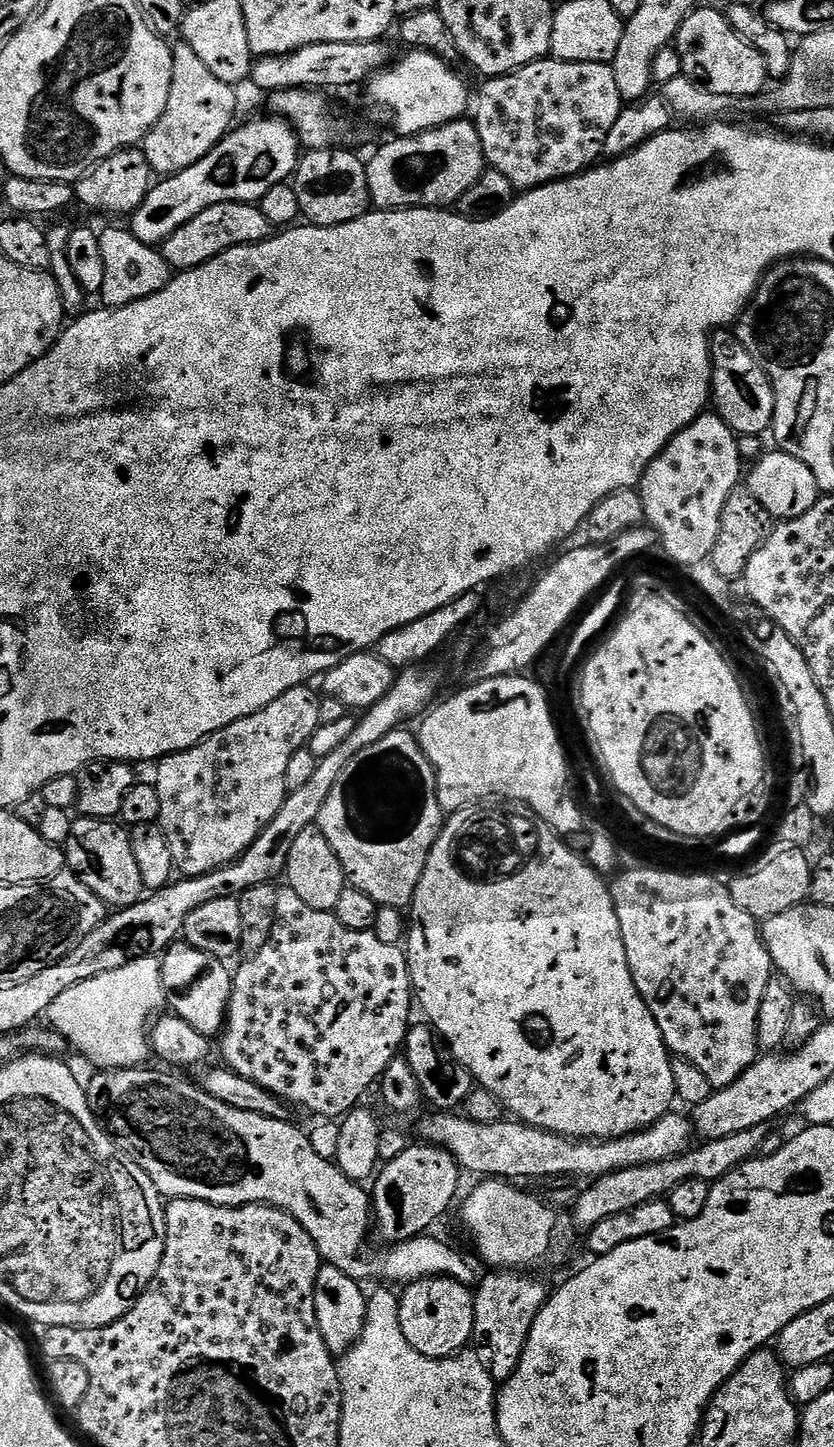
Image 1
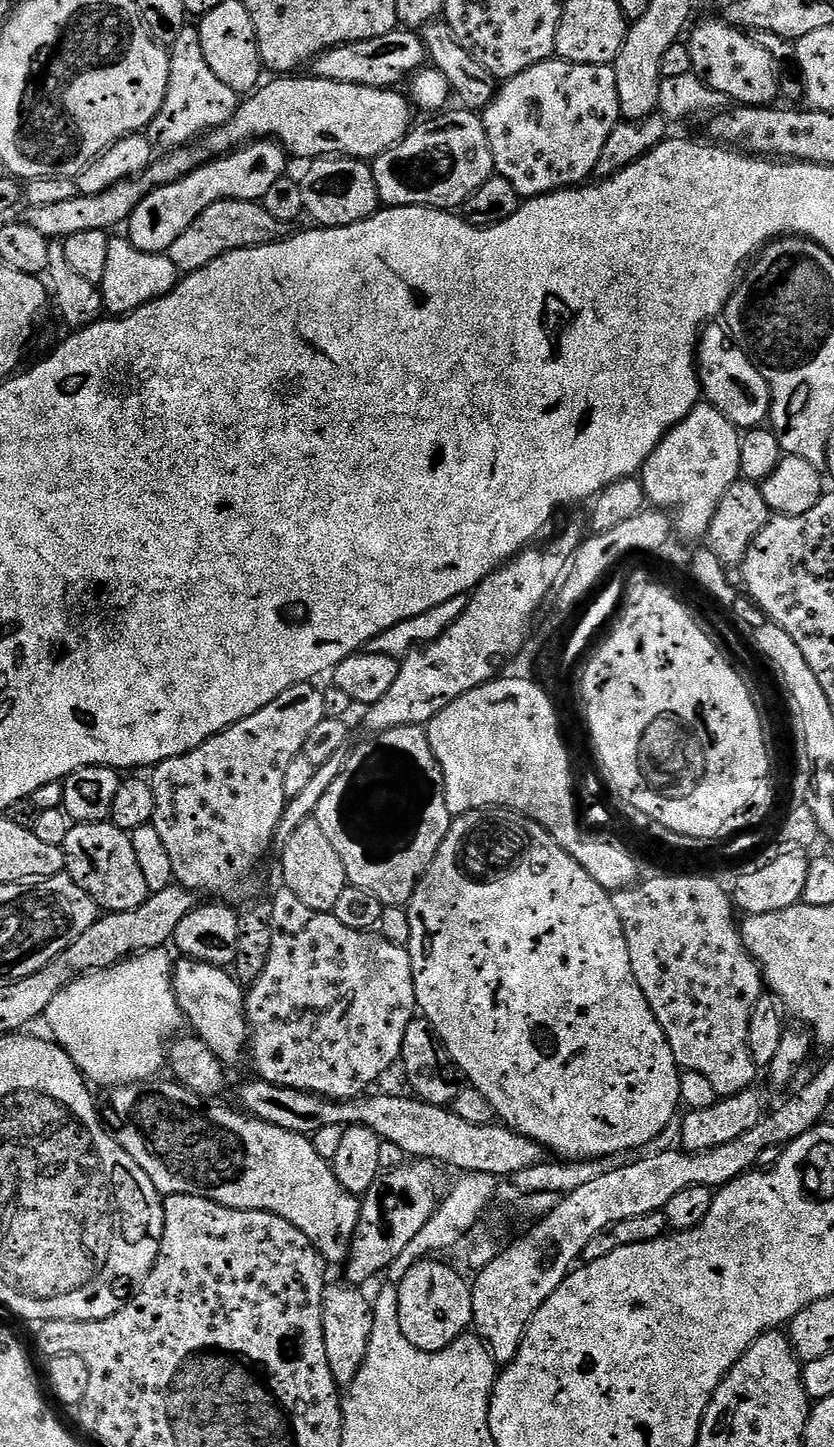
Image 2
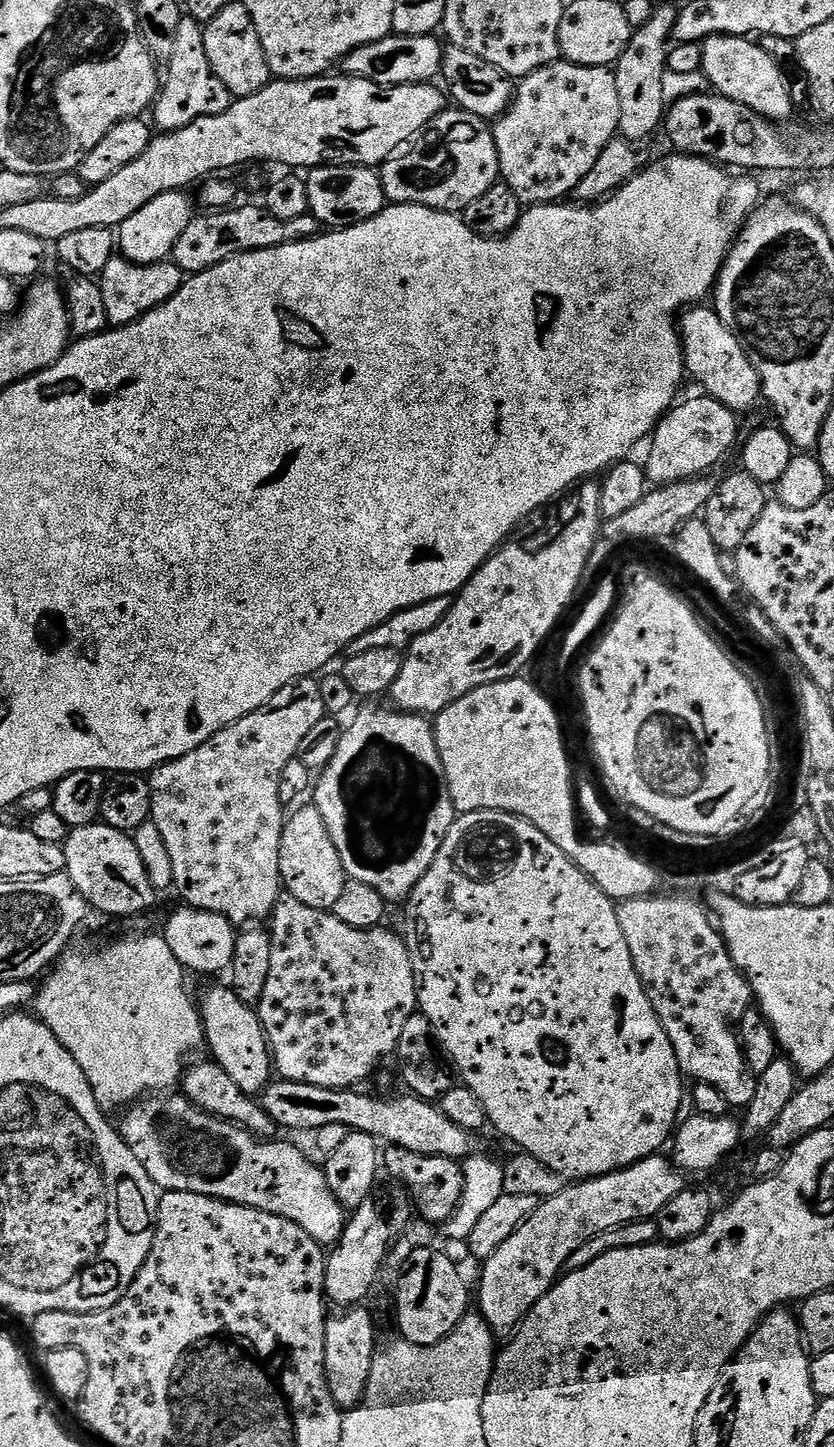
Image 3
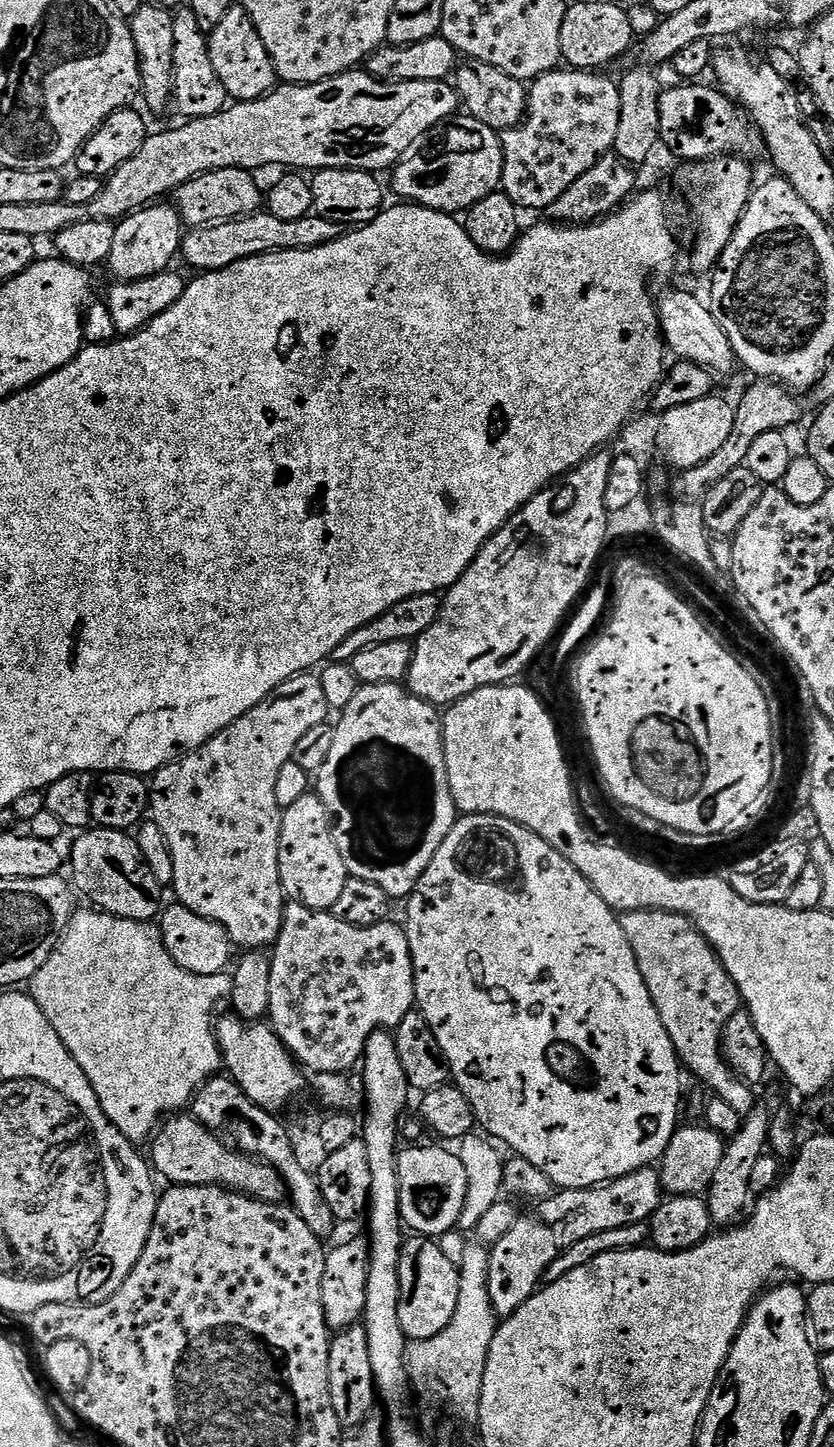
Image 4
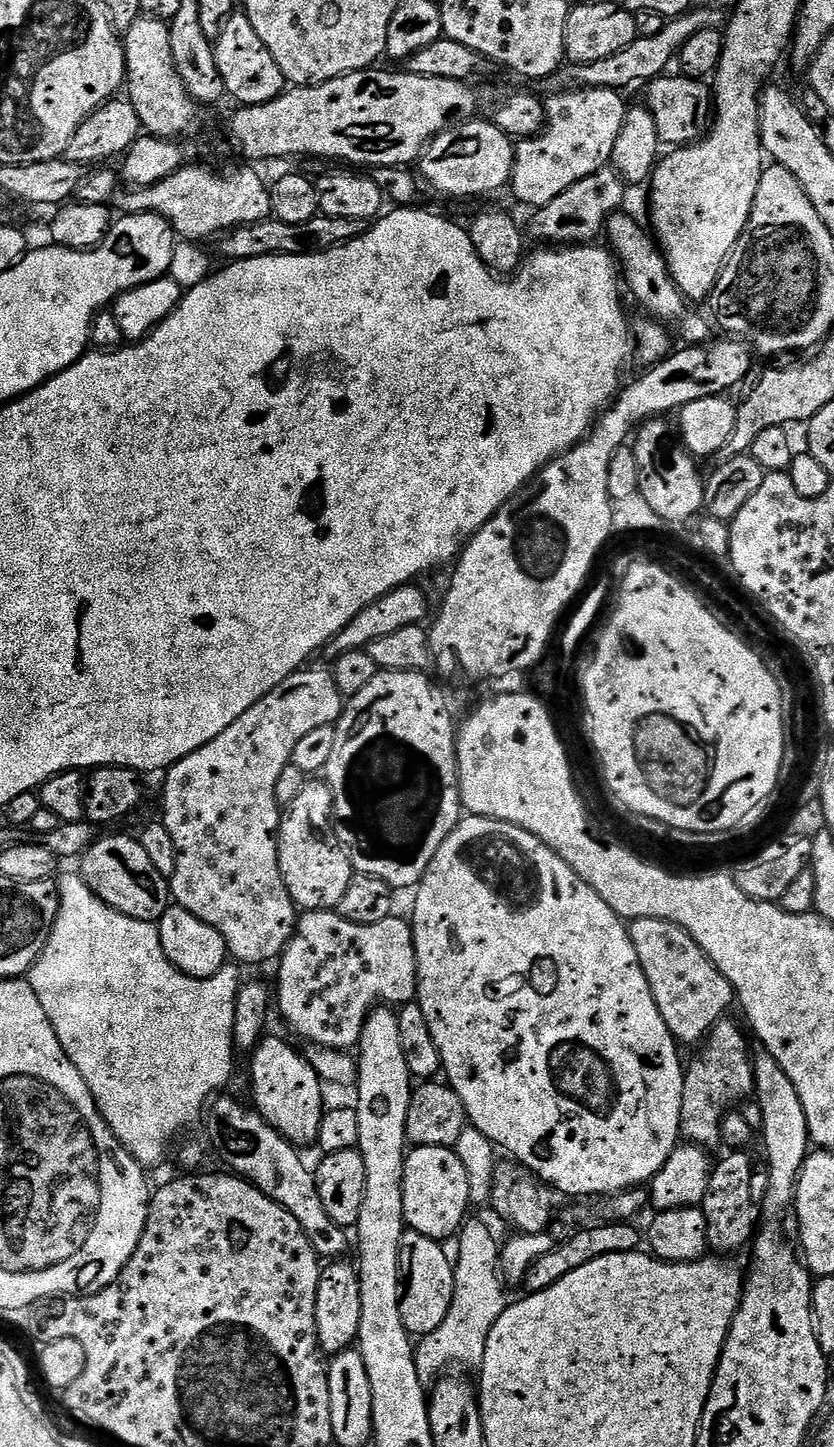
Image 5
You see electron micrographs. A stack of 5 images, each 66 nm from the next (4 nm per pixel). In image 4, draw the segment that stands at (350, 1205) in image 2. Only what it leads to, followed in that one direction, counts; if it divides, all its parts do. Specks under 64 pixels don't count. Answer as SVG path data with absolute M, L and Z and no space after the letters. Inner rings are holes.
M176 1114L165 1119L159 1125L151 1144L151 1167L159 1175L161 1172L169 1180L167 1182L169 1185L213 1184L219 1188L227 1188L230 1192L243 1192L246 1196L265 1200L271 1204L281 1203L285 1199L284 1181L269 1164L237 1152L235 1147L229 1146L220 1137L212 1135L208 1127L197 1122L196 1117L191 1114Z

